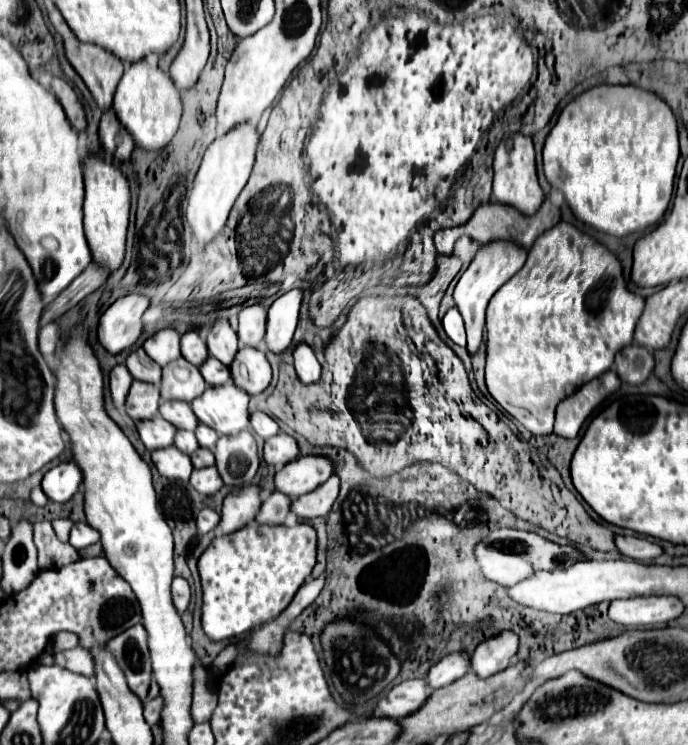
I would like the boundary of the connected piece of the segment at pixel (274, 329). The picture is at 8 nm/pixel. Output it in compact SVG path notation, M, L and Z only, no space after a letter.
M290 290L276 298L268 308L268 324L266 324L266 350L272 354L282 354L292 342L296 324L298 324L298 310L302 302L300 290Z

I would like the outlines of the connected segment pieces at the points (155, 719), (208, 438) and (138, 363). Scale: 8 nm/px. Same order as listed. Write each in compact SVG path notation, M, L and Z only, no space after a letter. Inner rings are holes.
M160 696L154 698L154 700L148 700L144 704L144 718L146 718L146 722L150 726L154 726L154 724L160 722L160 710L162 710L162 698Z
M198 424L198 428L196 428L196 438L198 438L198 444L200 444L202 448L208 448L208 450L214 450L214 446L216 446L216 442L218 442L218 434L216 434L212 428L204 426L204 424Z
M142 348L134 350L134 352L126 358L126 368L130 370L130 374L132 374L134 380L148 382L148 384L156 384L156 386L160 384L162 368L160 368L154 360L150 360Z

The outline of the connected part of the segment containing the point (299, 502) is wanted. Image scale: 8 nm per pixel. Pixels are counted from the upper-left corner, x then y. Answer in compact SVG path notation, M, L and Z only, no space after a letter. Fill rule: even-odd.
M330 476L322 486L318 486L316 490L292 500L292 512L302 518L302 520L312 520L312 518L320 518L326 516L338 496L338 488L340 488L340 480L336 476Z

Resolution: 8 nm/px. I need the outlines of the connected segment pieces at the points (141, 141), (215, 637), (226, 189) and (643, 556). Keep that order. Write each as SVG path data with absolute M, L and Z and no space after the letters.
M146 60L130 64L124 70L124 76L114 94L112 108L116 110L120 124L128 130L128 134L132 134L136 148L140 148L144 152L164 148L176 134L180 114L182 114L180 92L172 84L168 72L162 72L160 68L152 68Z
M250 522L238 532L214 538L212 544L198 560L198 572L202 580L202 630L212 642L230 640L244 632L262 626L280 616L280 612L292 602L298 588L312 574L316 564L316 532L308 524L286 526L256 526Z
M242 124L236 126L236 130L216 138L200 164L200 170L194 178L194 186L188 192L188 202L186 202L186 220L188 226L192 230L192 236L198 244L198 248L206 248L212 238L218 236L218 232L226 226L228 214L238 198L238 194L242 192L242 188L248 182L252 164L254 164L254 154L256 154L256 144L258 144L258 132L254 126L250 124Z
M616 536L616 546L618 550L636 560L636 562L650 562L654 558L658 558L662 554L662 548L654 542L648 542L644 538L636 538L636 536Z

